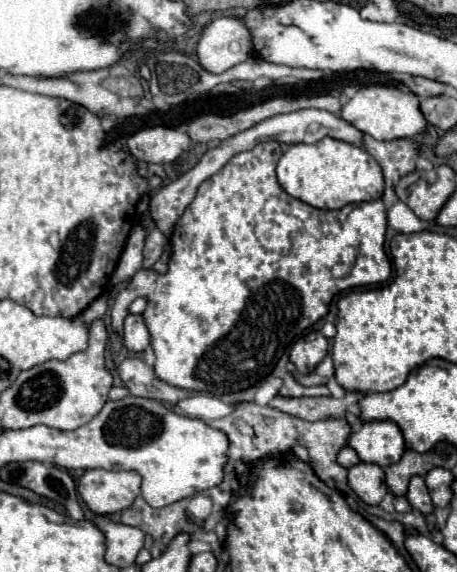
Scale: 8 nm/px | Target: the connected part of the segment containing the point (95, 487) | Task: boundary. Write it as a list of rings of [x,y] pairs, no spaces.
[[[89,469],[81,475],[77,491],[91,513],[113,515],[131,507],[139,495],[141,477],[135,471]]]

